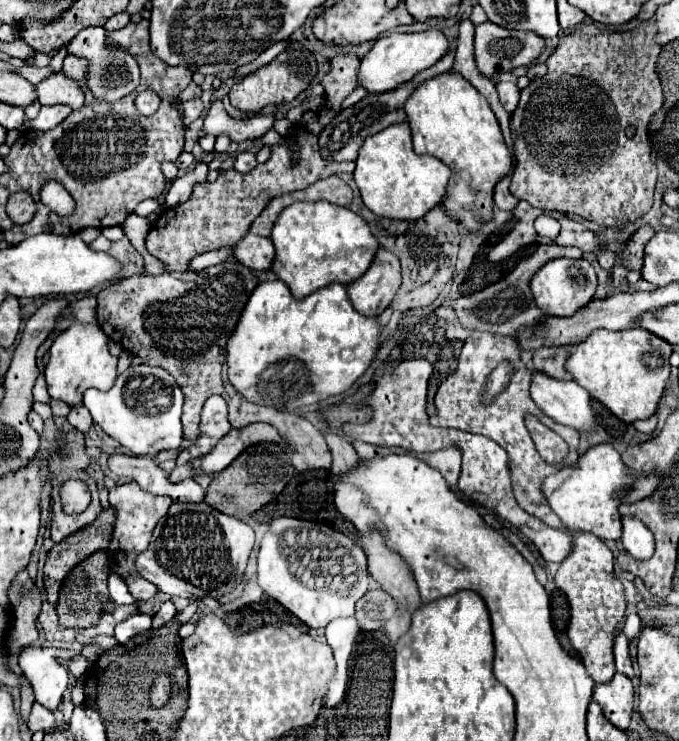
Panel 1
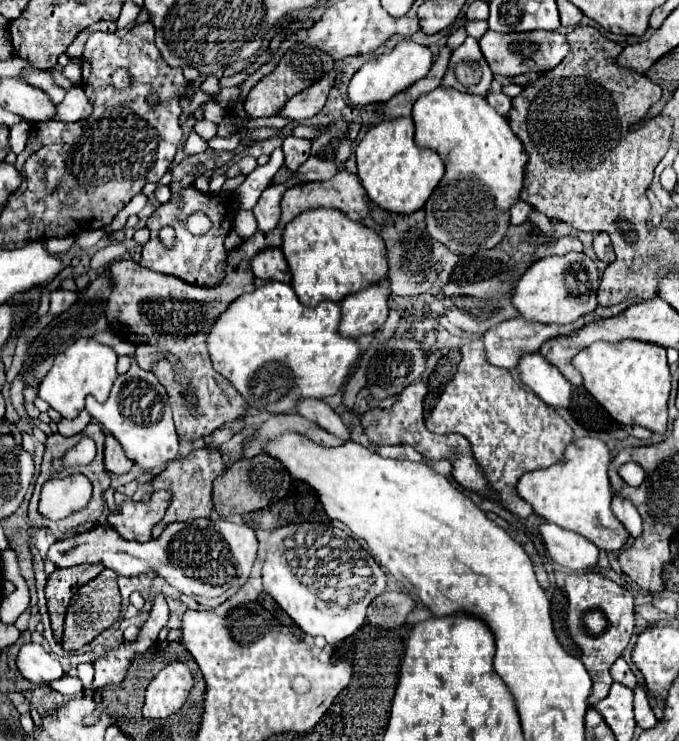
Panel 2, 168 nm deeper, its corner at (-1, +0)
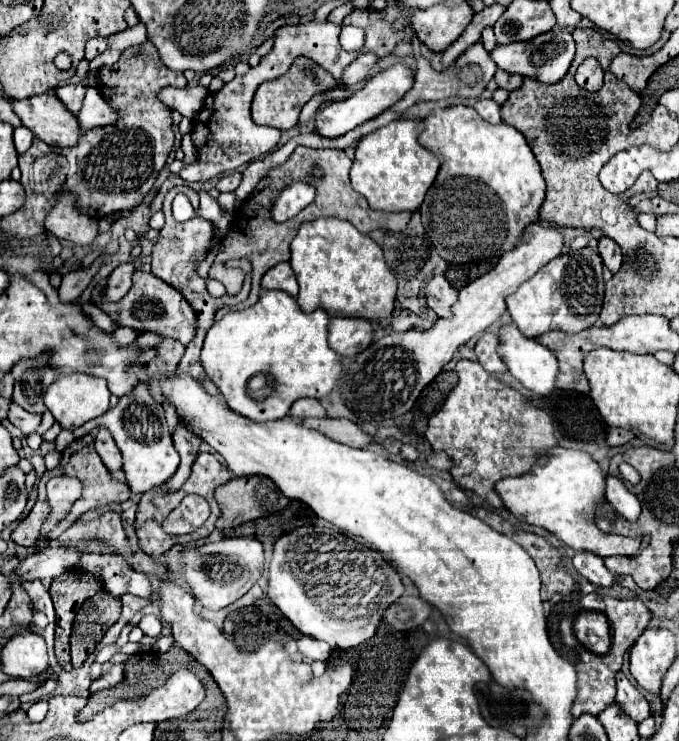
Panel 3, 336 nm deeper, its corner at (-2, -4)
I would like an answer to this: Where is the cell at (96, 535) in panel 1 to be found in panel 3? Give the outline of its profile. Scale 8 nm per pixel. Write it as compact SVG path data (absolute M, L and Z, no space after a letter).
M70 571L64 573L62 577L56 577L50 585L50 595L56 609L56 657L66 671L72 669L68 637L74 615L80 609L80 605L100 589L102 589L100 577L94 577L90 573L78 575Z

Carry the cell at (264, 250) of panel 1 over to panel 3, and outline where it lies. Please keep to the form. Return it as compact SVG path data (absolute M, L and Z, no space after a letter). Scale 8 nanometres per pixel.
M278 263L272 269L268 269L266 275L262 277L262 287L264 289L282 289L282 291L290 293L292 297L298 295L298 283L296 283L290 263Z

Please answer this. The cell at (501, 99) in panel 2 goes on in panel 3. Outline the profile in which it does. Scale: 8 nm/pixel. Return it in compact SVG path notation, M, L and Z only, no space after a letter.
M478 99L474 109L478 111L478 115L482 119L486 119L488 123L502 123L502 115L500 115L500 105L494 99Z

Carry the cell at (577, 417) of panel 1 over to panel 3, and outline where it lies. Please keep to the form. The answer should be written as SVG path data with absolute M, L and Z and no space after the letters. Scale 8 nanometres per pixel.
M514 323L500 327L500 347L498 353L502 361L508 365L508 371L532 393L540 397L550 397L556 391L556 375L558 375L558 359L552 351L540 345L536 339L524 337Z

